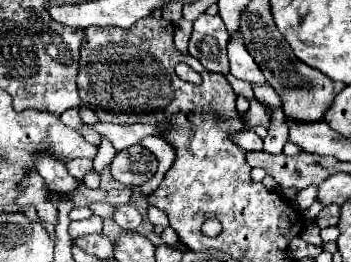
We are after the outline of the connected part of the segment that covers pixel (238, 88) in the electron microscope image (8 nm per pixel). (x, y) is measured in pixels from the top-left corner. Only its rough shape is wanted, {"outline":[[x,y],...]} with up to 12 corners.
{"outline":[[226,74],[230,86],[236,94],[246,96],[248,100],[254,98],[252,86],[248,82]]}

